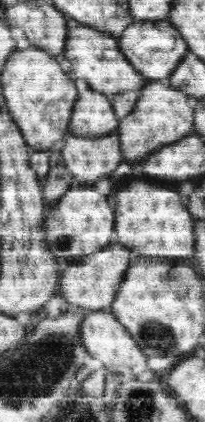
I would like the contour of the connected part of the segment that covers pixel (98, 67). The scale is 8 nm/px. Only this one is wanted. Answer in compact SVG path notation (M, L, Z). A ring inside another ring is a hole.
M67 20L67 44L64 48L64 56L71 63L71 76L85 79L89 88L94 89L106 96L116 95L132 90L142 90L144 86L151 82L146 80L142 73L132 67L124 53L120 51L119 39L117 36L103 33L79 24L76 20Z

